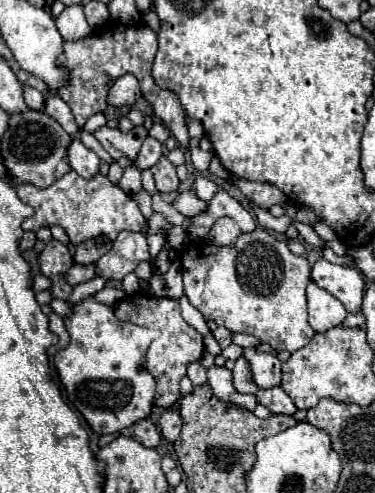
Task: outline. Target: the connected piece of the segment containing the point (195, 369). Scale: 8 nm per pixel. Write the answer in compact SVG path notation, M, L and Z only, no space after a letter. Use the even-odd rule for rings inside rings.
M192 362L188 366L188 378L194 386L200 386L200 384L206 384L206 370L200 362Z

